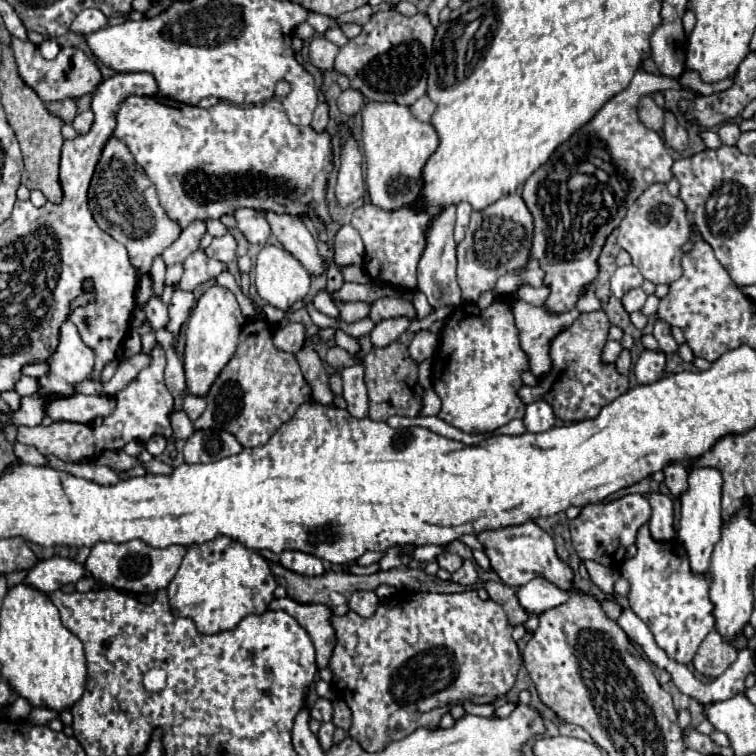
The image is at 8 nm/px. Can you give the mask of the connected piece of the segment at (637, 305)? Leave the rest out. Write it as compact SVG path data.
M633 288L633 290L629 290L629 292L621 298L621 302L623 302L623 308L631 314L631 312L643 308L645 298L647 298L647 296L645 296L645 292L643 292L641 288Z

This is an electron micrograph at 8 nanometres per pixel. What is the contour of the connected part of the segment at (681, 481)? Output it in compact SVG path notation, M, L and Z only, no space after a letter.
M675 462L665 468L665 484L673 496L681 496L687 490L687 470L683 464Z

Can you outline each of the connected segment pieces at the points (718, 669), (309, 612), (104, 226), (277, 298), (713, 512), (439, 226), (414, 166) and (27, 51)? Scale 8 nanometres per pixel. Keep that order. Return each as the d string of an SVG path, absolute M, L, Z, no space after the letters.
M713 630L701 642L693 658L693 666L701 676L717 678L735 662L735 658L737 658L737 650L731 644L723 642L723 638Z
M285 596L285 598L275 598L269 604L269 610L289 612L311 636L317 652L315 654L317 668L319 670L327 668L327 660L331 658L331 648L335 646L335 630L329 622L329 614L331 614L329 608L323 604L299 604L289 596Z
M115 136L103 148L101 160L95 168L89 186L89 208L99 228L127 248L129 260L139 274L147 274L153 258L169 248L181 234L181 226L171 220L159 206L151 180L147 180L141 168L137 170L129 148Z
M263 246L255 260L255 288L257 294L271 306L287 312L291 304L303 300L309 292L309 272L287 250L277 246Z
M693 468L689 470L689 490L681 496L681 522L677 540L683 544L689 556L689 566L693 574L705 574L709 568L709 558L721 536L721 486L723 478L715 468Z
M455 206L445 208L431 222L431 228L429 228L429 234L427 234L427 246L425 246L425 252L423 252L423 256L419 260L419 266L417 266L417 280L419 280L417 290L421 290L427 296L429 304L433 308L459 306L461 304L461 290L459 290L459 284L457 284L457 278L455 278L457 260L455 260L453 226L455 226Z
M367 102L361 110L363 118L363 154L367 164L367 190L371 202L379 208L395 210L419 198L423 180L421 170L429 156L439 146L439 138L431 122L413 118L407 106L395 102Z
M11 36L11 50L17 62L19 76L23 82L35 90L35 94L43 102L55 102L55 100L65 100L65 98L79 98L87 92L93 92L99 82L101 82L101 72L99 68L87 58L83 50L77 48L61 48L59 56L53 60L45 60L39 52L39 48L27 40L19 40Z

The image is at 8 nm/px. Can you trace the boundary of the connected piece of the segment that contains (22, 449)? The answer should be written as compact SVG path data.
M13 442L13 452L15 452L15 456L17 456L21 462L25 462L25 464L33 464L33 466L47 464L47 462L45 462L45 456L39 454L39 452L37 452L35 448L31 448L31 446Z

